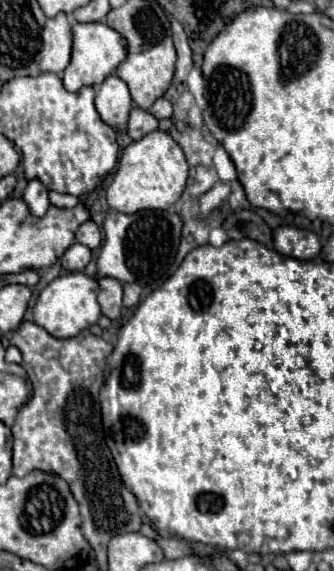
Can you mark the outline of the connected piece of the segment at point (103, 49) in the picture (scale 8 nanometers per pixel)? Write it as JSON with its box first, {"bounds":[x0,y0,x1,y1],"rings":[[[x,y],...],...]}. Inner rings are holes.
{"bounds":[63,22,127,92],"rings":[[[89,22],[89,24],[75,24],[73,26],[73,52],[71,62],[63,72],[63,84],[69,92],[77,92],[81,86],[99,86],[107,76],[111,76],[117,66],[127,58],[125,38],[109,28],[103,22]]]}

